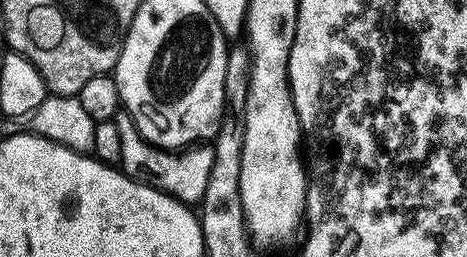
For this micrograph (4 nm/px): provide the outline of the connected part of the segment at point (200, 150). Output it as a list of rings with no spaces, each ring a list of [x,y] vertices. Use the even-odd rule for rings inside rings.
[[[119,112],[115,118],[118,136],[122,139],[122,155],[119,168],[130,179],[141,181],[163,193],[169,193],[185,203],[199,203],[206,191],[206,183],[210,180],[210,167],[214,167],[214,149],[211,144],[197,143],[183,151],[169,151],[151,145],[141,135],[134,119],[126,112]]]

